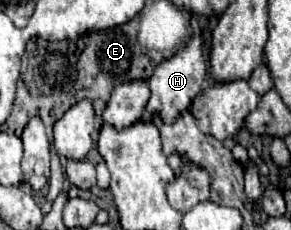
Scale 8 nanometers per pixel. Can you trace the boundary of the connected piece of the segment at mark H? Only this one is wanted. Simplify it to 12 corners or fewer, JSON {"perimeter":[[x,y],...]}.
{"perimeter":[[204,36],[156,66],[146,110],[174,122],[200,92]]}

